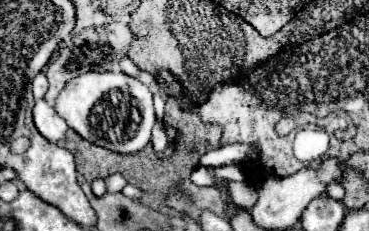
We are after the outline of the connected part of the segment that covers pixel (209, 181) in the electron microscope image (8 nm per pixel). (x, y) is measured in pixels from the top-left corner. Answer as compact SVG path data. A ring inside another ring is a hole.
M198 167L194 173L192 173L192 183L200 185L200 187L216 187L216 189L222 189L222 185L218 181L226 181L226 179L220 179L220 177L214 177L208 173L206 167Z

